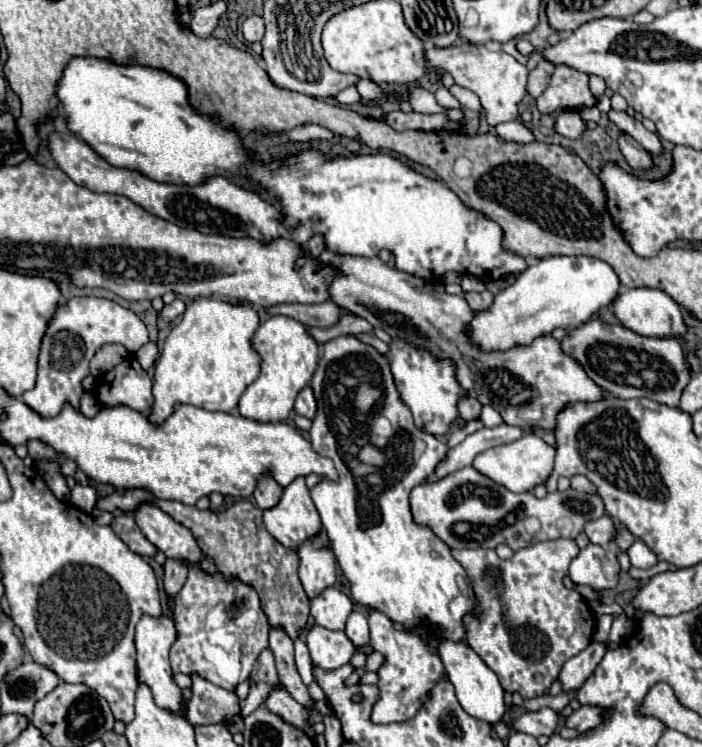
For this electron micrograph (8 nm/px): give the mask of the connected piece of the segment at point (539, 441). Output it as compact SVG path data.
M527 432L523 438L515 442L501 444L481 452L473 460L473 468L511 492L529 492L549 478L549 474L553 472L553 462L555 462L555 448L549 446L539 434Z

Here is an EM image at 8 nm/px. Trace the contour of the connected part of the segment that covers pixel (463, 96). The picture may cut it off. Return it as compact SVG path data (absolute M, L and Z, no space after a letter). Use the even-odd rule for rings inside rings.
M453 86L451 88L451 92L453 92L453 96L461 102L461 106L463 108L469 108L469 110L481 110L481 102L479 102L479 98L471 92L471 90L465 90L465 88L461 88L461 86Z

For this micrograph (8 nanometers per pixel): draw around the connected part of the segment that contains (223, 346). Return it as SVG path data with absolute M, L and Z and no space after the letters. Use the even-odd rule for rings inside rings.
M199 298L191 302L181 318L181 322L169 332L165 346L159 354L159 362L155 362L155 380L153 380L153 406L147 416L149 422L161 426L177 404L191 404L203 410L219 410L231 412L237 408L237 402L245 388L259 376L259 356L251 348L251 336L259 326L257 310L251 304L233 306L231 302L219 298Z

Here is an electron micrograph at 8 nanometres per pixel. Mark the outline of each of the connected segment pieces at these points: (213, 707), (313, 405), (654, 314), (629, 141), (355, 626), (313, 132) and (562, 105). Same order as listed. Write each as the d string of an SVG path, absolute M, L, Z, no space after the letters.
M199 676L193 678L193 696L187 706L185 718L193 726L211 726L211 724L223 724L231 716L239 712L239 698L237 694L223 690Z
M307 386L307 388L303 388L299 392L299 396L295 400L295 412L305 416L305 418L309 418L309 420L315 418L315 414L317 414L317 402L315 402L311 386Z
M625 288L617 294L611 304L615 318L629 330L637 332L639 336L681 336L685 334L685 322L681 316L681 308L673 298L669 298L661 290L653 288Z
M623 134L623 136L619 138L619 146L621 146L621 152L623 152L627 164L629 164L633 170L641 172L641 170L651 170L651 168L655 166L651 154L649 154L647 150L643 150L631 136Z
M351 612L347 626L345 626L345 634L347 638L355 644L355 646L365 646L369 644L369 624L367 624L367 616L363 612Z
M305 124L289 132L291 142L313 142L313 140L331 140L333 134L317 124Z
M555 66L547 90L537 98L541 114L555 114L561 110L581 110L595 106L595 96L589 90L589 76L569 66Z

